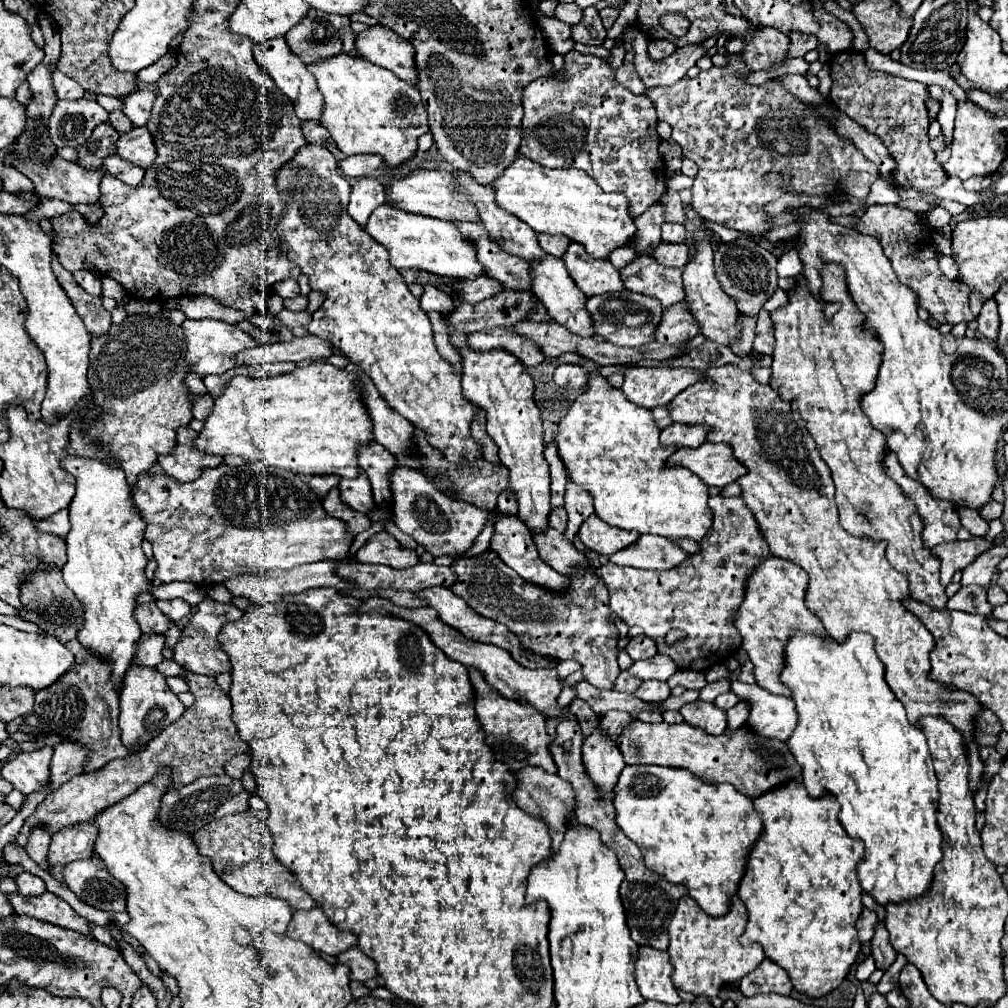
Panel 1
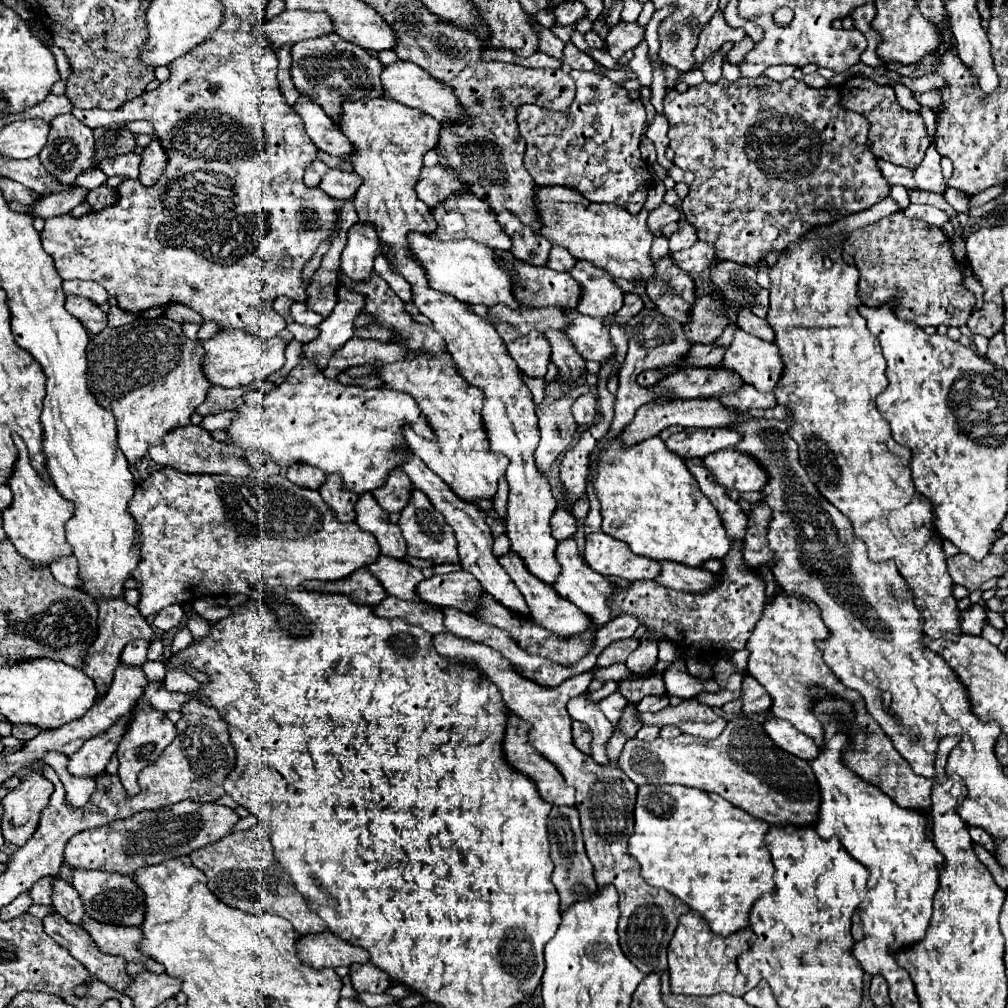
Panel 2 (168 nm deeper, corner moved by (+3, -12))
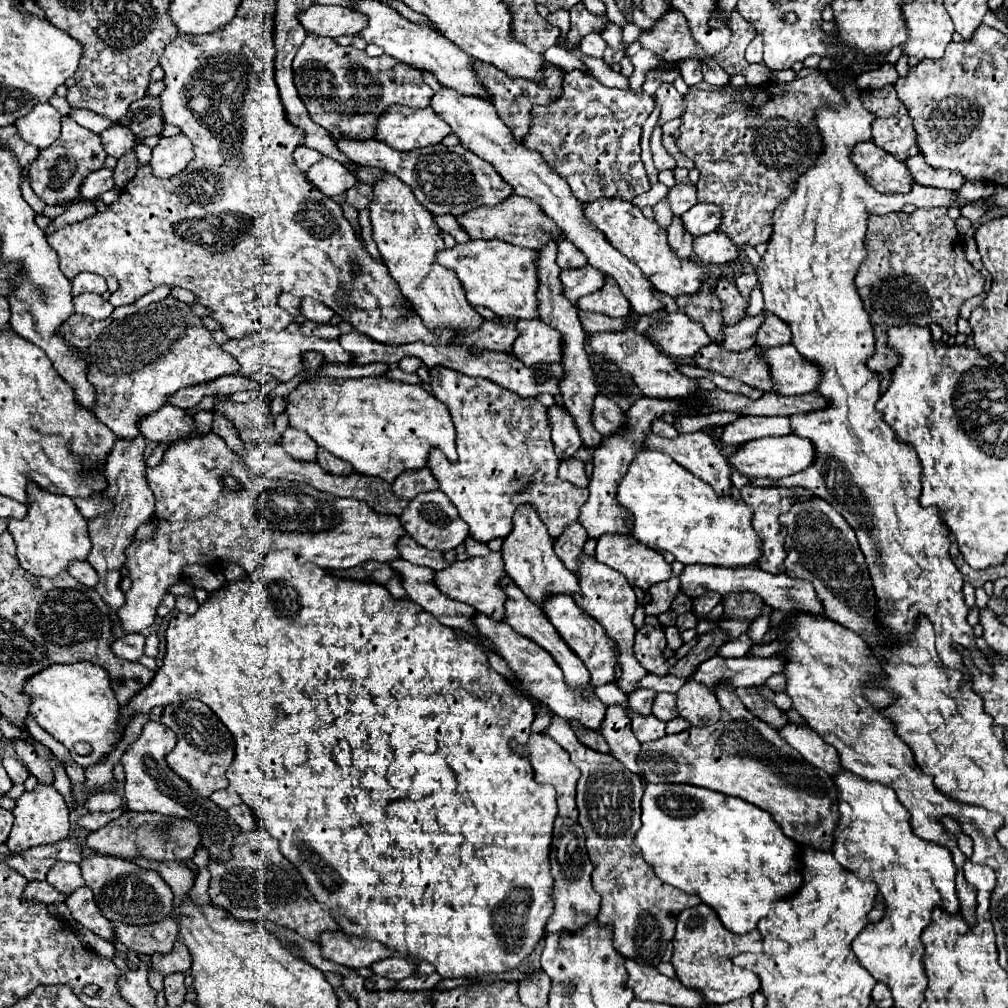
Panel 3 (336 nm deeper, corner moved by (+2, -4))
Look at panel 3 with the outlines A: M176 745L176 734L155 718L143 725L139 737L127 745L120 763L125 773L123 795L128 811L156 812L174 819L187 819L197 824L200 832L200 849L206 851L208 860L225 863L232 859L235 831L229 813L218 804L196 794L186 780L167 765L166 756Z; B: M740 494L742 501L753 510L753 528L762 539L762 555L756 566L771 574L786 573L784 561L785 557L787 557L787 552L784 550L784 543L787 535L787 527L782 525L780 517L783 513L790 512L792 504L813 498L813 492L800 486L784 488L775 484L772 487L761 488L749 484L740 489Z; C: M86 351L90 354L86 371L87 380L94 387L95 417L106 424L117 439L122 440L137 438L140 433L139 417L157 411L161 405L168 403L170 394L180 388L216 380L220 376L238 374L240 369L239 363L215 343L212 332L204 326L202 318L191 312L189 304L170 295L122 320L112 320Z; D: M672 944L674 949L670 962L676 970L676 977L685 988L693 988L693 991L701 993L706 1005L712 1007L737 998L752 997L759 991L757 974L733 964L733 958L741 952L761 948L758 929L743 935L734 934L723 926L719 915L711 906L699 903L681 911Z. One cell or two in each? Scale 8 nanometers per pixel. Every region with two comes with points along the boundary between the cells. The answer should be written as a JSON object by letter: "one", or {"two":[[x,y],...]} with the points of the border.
{"A":"one","B":"one","C":"one","D":"one"}

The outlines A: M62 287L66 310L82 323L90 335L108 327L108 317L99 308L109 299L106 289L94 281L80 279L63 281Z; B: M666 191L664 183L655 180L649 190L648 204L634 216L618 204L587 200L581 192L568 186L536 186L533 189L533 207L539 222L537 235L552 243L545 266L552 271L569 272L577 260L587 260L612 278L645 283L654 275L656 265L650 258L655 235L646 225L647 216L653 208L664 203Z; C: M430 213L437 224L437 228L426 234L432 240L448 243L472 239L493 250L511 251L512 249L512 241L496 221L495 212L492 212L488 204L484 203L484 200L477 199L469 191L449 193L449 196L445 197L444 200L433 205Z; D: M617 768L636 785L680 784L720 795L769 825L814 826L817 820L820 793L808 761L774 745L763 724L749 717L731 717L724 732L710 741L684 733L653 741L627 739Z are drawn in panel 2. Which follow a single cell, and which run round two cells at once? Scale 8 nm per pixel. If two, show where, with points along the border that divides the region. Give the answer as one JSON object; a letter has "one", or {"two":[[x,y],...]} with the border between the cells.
{"A":{"two":[[65,295],[81,295],[90,299],[98,306]]},"B":{"two":[[552,245],[556,244],[565,247],[577,259]]},"C":"one","D":"one"}

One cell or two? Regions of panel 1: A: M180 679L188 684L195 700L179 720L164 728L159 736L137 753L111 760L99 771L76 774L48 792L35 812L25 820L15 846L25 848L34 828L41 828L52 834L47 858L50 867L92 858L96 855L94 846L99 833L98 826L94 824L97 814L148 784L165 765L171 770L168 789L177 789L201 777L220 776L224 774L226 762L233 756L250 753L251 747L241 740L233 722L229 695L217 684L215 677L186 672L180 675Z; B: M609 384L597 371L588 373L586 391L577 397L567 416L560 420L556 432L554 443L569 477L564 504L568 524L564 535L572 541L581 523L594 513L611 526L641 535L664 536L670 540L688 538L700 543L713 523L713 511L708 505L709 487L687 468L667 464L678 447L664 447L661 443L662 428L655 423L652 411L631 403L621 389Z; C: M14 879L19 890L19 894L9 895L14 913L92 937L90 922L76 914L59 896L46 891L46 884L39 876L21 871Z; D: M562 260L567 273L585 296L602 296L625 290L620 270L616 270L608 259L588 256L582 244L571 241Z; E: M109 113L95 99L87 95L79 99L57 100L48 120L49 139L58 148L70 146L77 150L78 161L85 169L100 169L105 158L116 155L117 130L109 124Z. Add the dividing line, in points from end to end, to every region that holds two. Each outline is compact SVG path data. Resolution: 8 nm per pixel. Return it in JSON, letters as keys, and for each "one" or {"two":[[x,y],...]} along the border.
{"A":{"two":[[93,821],[81,821],[71,825],[64,825],[52,835]]},"B":{"two":[[569,477],[591,495],[594,512]]},"C":{"two":[[46,891],[34,896],[19,893]]},"D":"one","E":{"two":[[107,121],[99,123],[76,149]]}}

